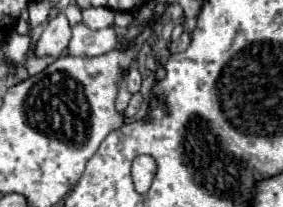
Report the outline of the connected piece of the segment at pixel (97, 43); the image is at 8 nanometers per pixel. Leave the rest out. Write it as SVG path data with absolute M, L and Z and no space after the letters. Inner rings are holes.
M79 22L71 28L71 42L69 42L71 56L101 56L111 52L115 46L117 46L117 34L111 26L103 30L91 30L83 22Z

